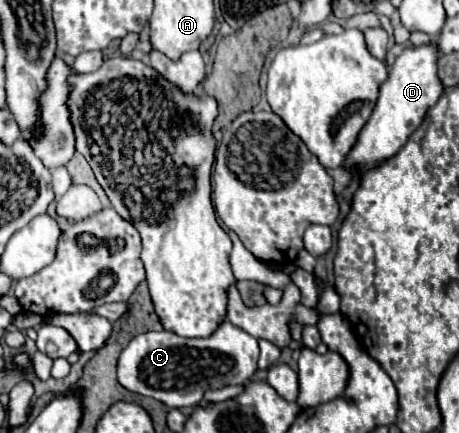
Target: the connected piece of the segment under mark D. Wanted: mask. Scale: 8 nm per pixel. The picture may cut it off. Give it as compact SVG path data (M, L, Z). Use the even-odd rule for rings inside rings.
M429 42L423 46L411 46L405 48L395 64L389 68L389 78L381 84L379 100L375 104L375 110L371 118L367 120L365 128L359 134L359 140L355 148L347 156L347 168L355 172L355 168L373 168L381 164L381 160L387 160L389 156L397 154L399 148L405 144L405 140L417 130L421 120L425 118L425 112L439 100L443 94L443 84L437 74L437 44Z

